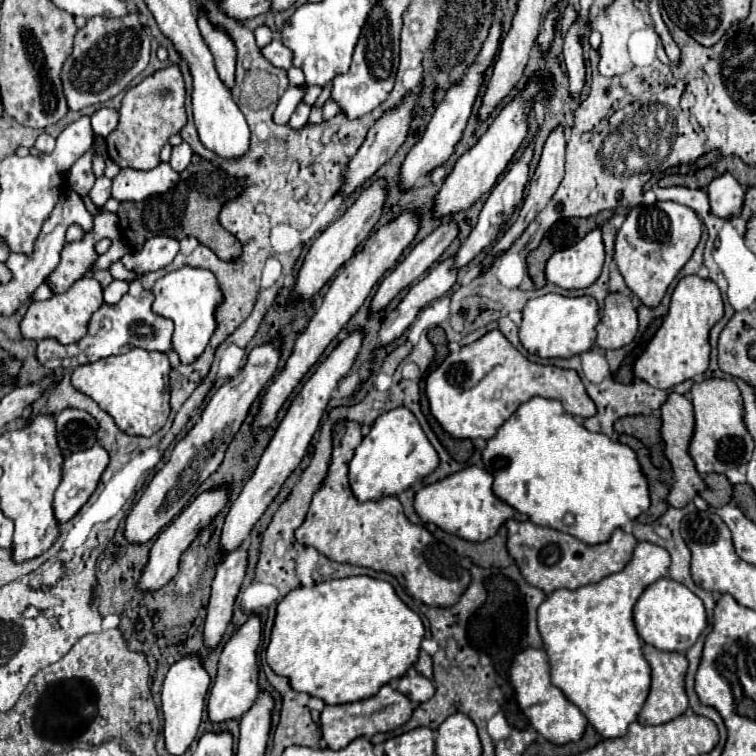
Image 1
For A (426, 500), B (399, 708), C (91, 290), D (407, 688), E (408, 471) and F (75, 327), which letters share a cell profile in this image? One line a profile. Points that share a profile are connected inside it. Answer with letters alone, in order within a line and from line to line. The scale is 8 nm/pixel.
A
B
C F
D
E

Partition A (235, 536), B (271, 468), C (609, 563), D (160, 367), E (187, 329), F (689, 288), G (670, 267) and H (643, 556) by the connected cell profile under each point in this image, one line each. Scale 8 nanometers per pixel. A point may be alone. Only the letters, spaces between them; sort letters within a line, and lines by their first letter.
A B
C
D
E
F
G
H

